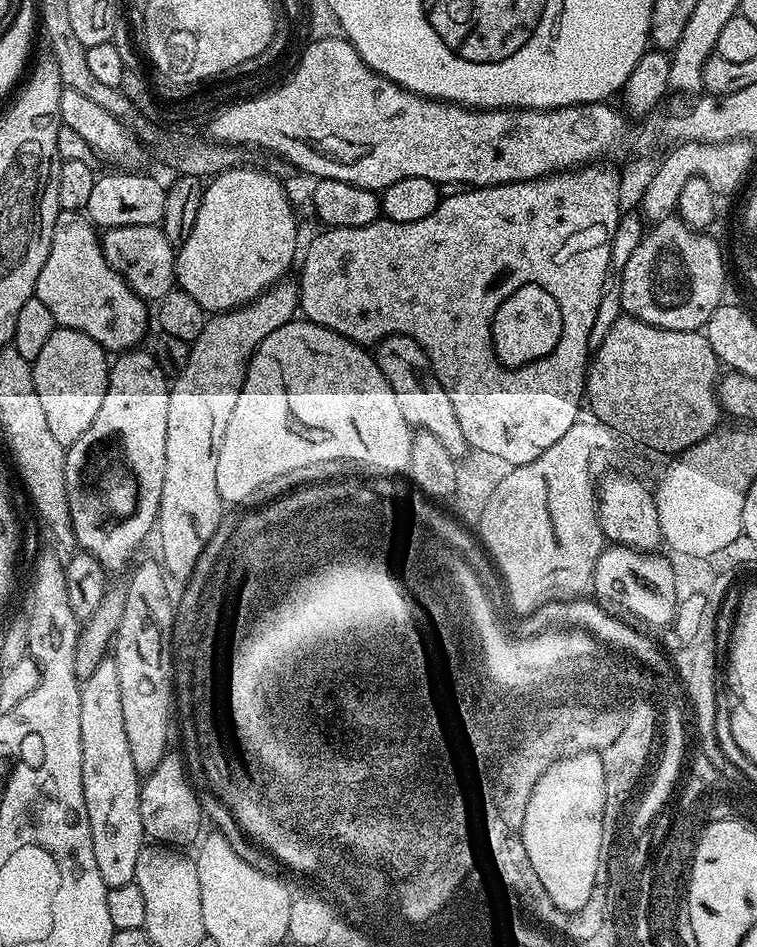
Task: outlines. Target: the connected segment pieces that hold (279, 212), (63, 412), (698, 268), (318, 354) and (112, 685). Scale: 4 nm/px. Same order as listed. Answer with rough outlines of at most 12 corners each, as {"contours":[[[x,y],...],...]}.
{"contours":[[[249,166],[207,181],[176,284],[233,312],[293,271],[296,212]],[[56,327],[31,361],[46,423],[64,445],[94,422],[109,353]],[[679,215],[655,221],[622,312],[699,332],[725,299],[724,252]],[[267,336],[218,454],[255,509],[331,460],[400,474],[413,435],[367,347]],[[116,661],[80,684],[94,862],[131,884],[146,845]]]}

